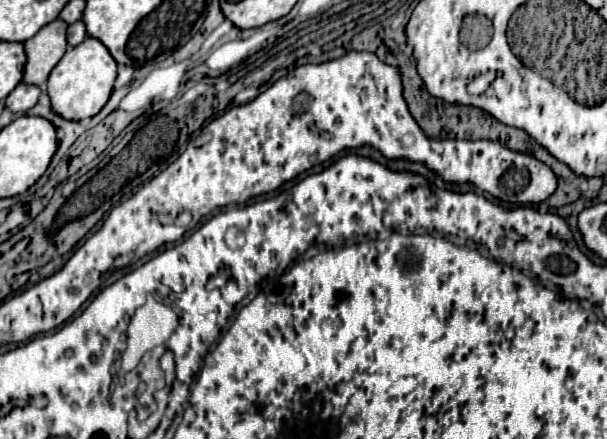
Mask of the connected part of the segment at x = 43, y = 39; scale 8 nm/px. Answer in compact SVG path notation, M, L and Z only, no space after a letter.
M56 18L54 22L46 24L36 36L24 42L28 62L26 62L26 72L22 82L46 86L46 80L52 68L60 62L60 58L68 48L66 30L68 30L68 24Z

